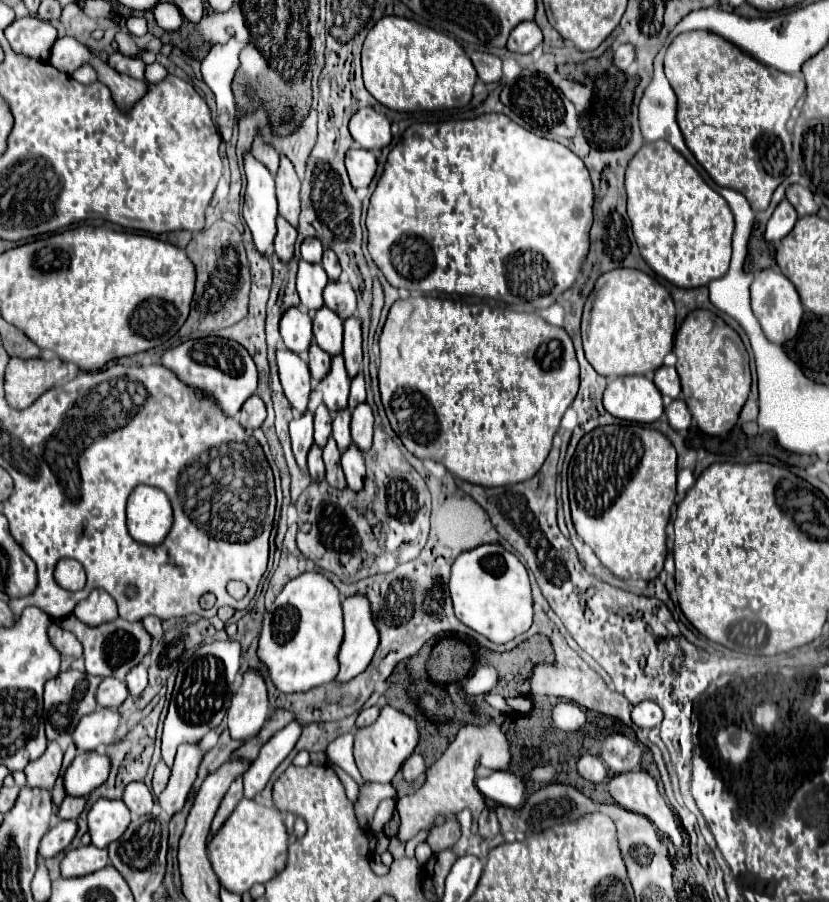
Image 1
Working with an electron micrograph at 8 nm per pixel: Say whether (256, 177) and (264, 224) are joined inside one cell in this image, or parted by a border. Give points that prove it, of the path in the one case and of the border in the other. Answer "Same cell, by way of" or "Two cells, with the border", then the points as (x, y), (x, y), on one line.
Same cell, by way of (262, 203)

